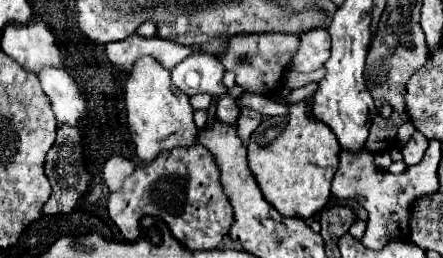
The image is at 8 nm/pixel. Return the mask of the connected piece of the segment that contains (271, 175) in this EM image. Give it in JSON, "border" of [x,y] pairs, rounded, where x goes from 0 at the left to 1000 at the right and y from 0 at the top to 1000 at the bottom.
{"border":[[[652,403],[648,465],[634,450],[598,457],[558,550],[558,628],[580,690],[598,775],[639,837],[702,845],[720,822],[743,760],[756,659],[765,643],[770,566],[752,504],[693,450],[693,403]]]}

